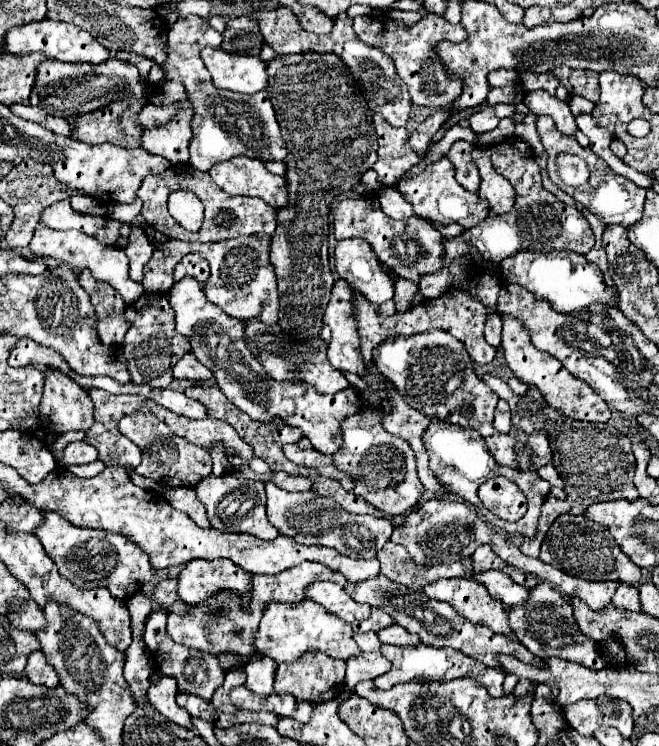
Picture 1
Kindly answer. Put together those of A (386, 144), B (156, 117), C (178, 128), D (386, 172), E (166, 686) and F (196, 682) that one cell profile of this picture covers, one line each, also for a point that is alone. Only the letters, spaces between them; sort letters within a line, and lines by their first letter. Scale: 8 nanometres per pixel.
A D
B
C
E
F

